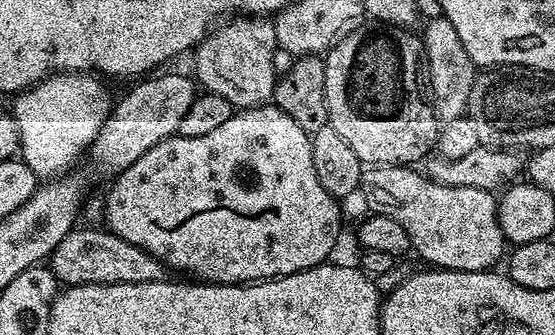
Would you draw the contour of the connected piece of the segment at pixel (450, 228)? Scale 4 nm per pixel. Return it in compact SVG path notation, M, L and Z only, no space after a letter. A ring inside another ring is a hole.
M412 165L366 169L359 190L365 193L372 213L391 216L405 229L410 247L430 267L479 272L496 267L496 262L506 257L507 243L497 215L498 199L488 190L444 186Z

